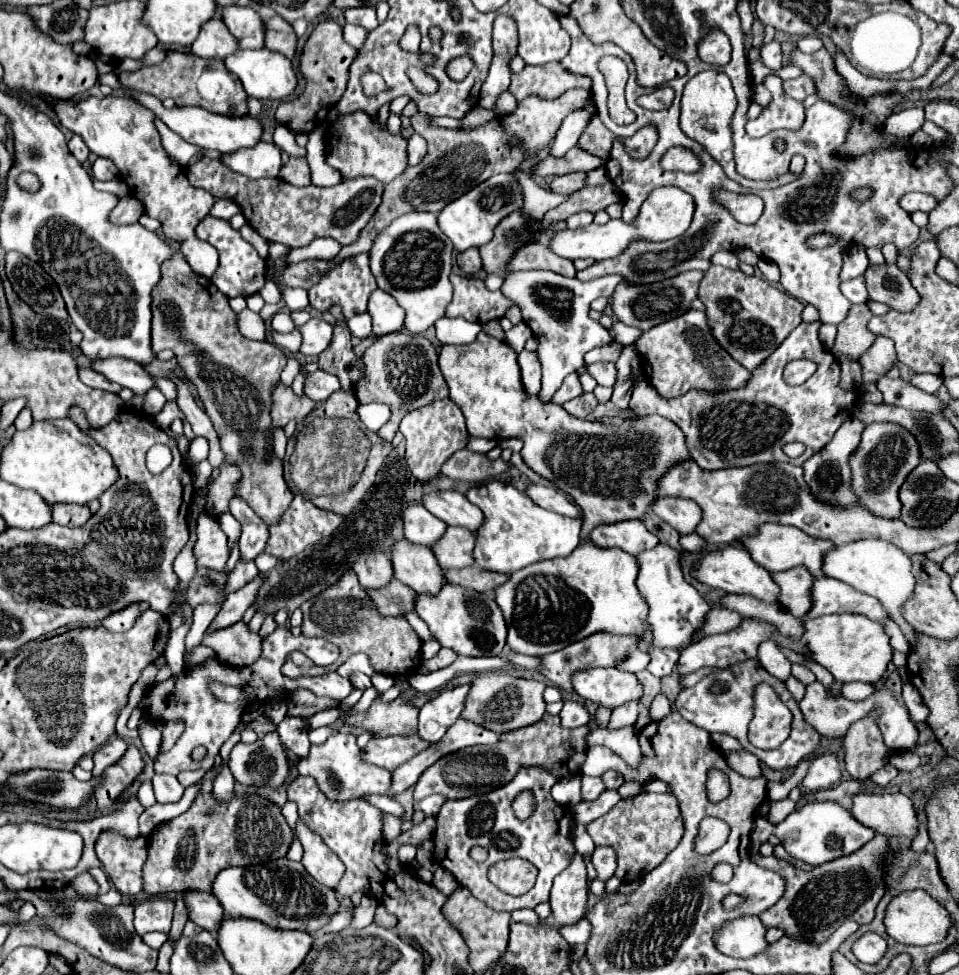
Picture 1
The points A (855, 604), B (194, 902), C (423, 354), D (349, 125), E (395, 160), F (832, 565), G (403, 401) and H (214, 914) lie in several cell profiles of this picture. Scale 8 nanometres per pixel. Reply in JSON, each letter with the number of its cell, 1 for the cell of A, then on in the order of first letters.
{"A":1,"B":2,"C":3,"D":4,"E":4,"F":5,"G":3,"H":2}

